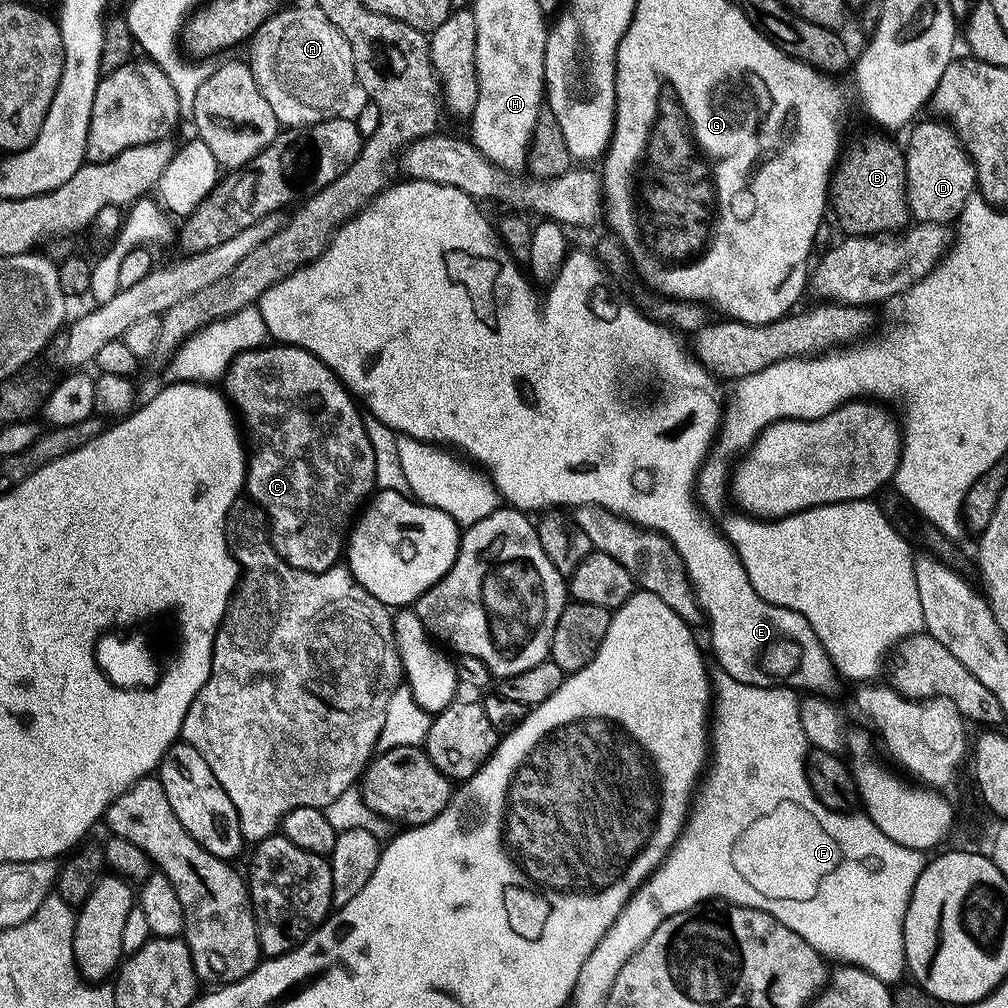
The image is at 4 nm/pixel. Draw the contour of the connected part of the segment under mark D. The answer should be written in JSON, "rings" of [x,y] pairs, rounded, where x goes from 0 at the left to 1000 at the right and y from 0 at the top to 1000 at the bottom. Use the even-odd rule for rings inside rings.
{"rings":[[[914,118],[904,128],[905,136],[902,137],[901,143],[899,142],[897,156],[901,182],[901,209],[912,221],[940,224],[943,223],[943,218],[945,221],[951,215],[958,200],[969,189],[968,165],[960,155],[956,143],[948,136],[948,130],[936,118],[924,118]]]}

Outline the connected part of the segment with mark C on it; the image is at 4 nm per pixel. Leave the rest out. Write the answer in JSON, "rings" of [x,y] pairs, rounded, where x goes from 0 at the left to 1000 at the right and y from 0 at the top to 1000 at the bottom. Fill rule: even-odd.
{"rings":[[[274,339],[269,343],[249,345],[230,356],[220,374],[220,382],[222,381],[220,389],[227,402],[236,410],[241,424],[243,421],[246,424],[247,431],[258,439],[251,448],[249,445],[244,456],[244,488],[250,491],[251,498],[266,511],[266,520],[270,523],[269,543],[294,566],[307,569],[321,569],[324,563],[332,562],[333,555],[336,552],[338,555],[339,545],[343,540],[343,529],[347,524],[347,517],[354,511],[358,501],[370,491],[371,483],[369,484],[369,479],[373,476],[373,448],[369,445],[369,437],[365,434],[365,425],[361,422],[360,415],[357,414],[358,406],[355,404],[349,390],[341,384],[337,374],[321,358],[305,349],[303,345],[291,345],[285,339]]]}

